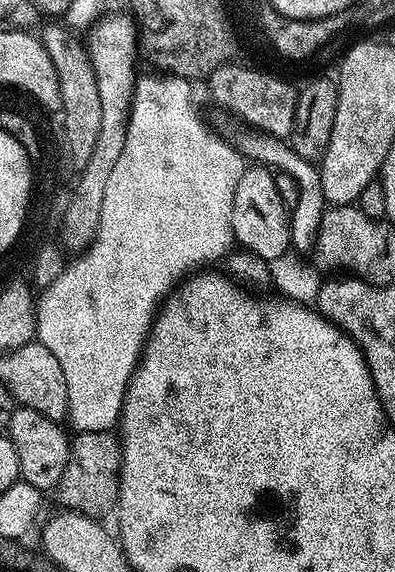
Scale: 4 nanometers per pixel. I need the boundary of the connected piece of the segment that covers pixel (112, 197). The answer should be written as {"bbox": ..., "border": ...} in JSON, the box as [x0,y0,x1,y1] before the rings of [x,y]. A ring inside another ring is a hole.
{"bbox":[36,73,245,432],"border":[[[166,73],[140,74],[135,81],[134,95],[131,99],[130,115],[127,118],[125,145],[113,173],[106,182],[105,197],[101,206],[100,227],[90,247],[78,256],[75,264],[64,266],[61,277],[42,290],[36,306],[36,336],[38,340],[57,357],[61,373],[65,373],[65,385],[69,393],[69,423],[75,426],[76,432],[110,431],[120,422],[123,413],[123,399],[127,396],[132,376],[141,362],[141,356],[156,320],[161,302],[164,302],[174,289],[184,282],[192,273],[207,269],[210,263],[223,259],[227,255],[227,246],[232,246],[231,214],[233,213],[233,193],[237,193],[237,181],[245,169],[243,155],[235,147],[230,147],[215,131],[207,128],[205,120],[199,116],[195,103],[191,100],[192,84],[179,75]]]}

